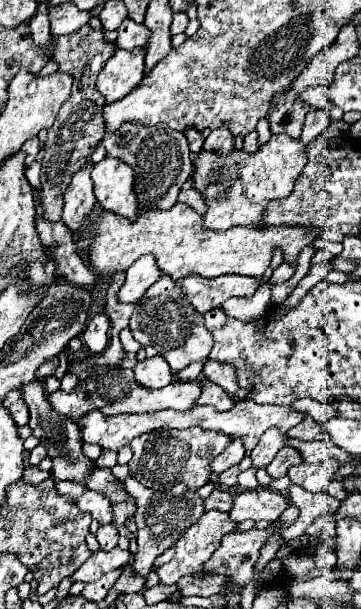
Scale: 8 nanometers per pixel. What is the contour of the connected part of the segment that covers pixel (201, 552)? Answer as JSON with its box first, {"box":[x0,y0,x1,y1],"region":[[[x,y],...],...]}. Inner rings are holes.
{"box":[155,510,237,584],"region":[[[211,510],[211,512],[205,512],[199,522],[195,522],[187,532],[181,534],[181,538],[177,540],[175,544],[175,556],[169,564],[163,564],[159,566],[155,572],[159,574],[159,580],[161,584],[177,584],[177,580],[185,574],[199,574],[203,570],[203,564],[207,562],[207,558],[211,558],[211,554],[217,550],[219,542],[221,542],[221,536],[235,530],[237,524],[229,520],[229,514],[227,512],[219,512],[219,510]]]}

